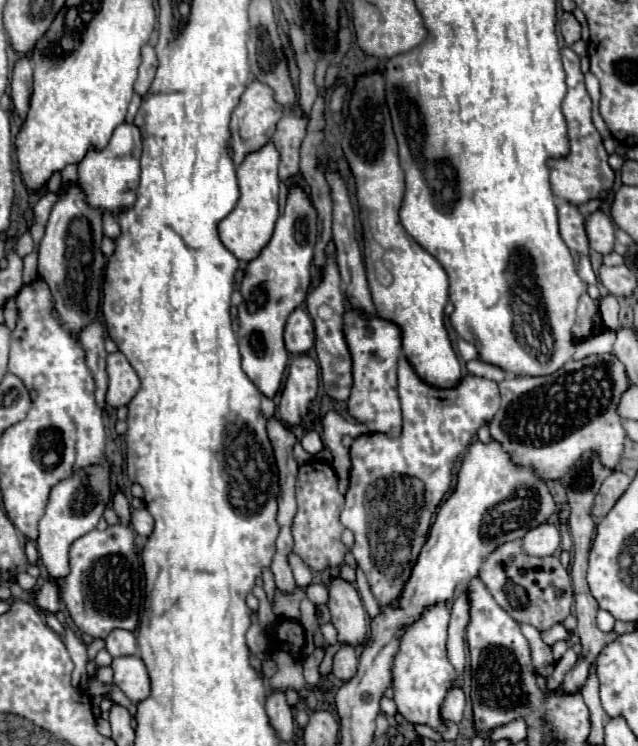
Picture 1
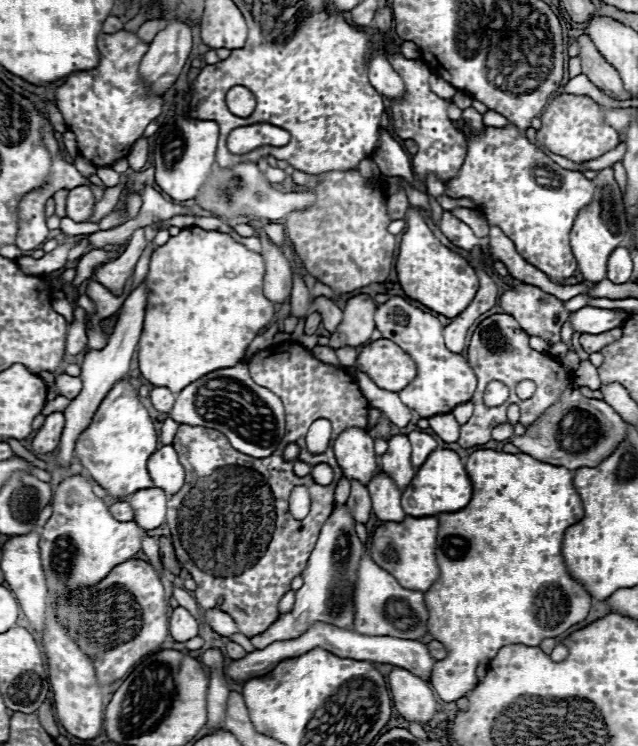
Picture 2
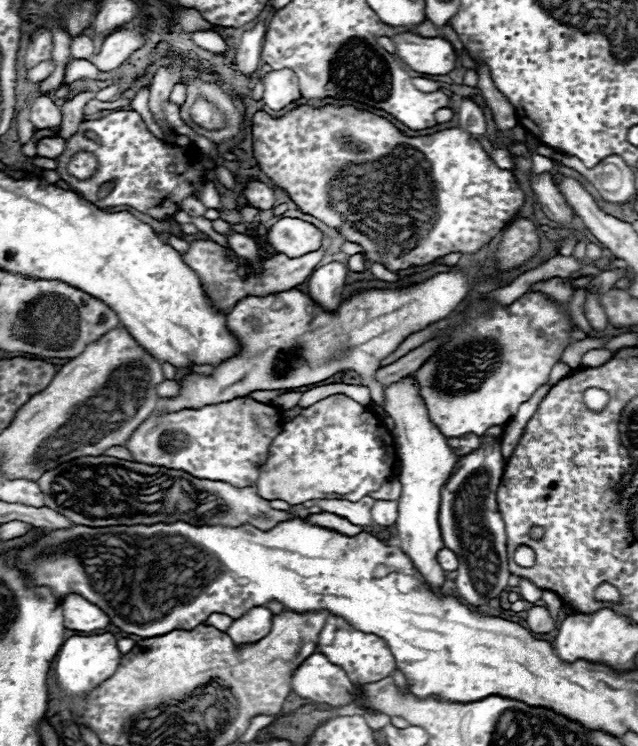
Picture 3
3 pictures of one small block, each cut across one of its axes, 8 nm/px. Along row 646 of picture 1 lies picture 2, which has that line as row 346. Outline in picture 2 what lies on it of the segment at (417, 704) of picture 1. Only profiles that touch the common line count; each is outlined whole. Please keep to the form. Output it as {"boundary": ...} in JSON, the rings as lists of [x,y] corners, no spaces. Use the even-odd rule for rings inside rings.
{"boundary":[[[394,296],[378,306],[374,318],[376,328],[382,332],[382,338],[396,342],[404,352],[412,356],[412,360],[418,366],[414,382],[400,390],[400,398],[410,410],[418,412],[420,418],[432,418],[436,414],[448,414],[458,404],[464,404],[472,398],[476,390],[476,374],[468,366],[466,358],[446,348],[442,340],[442,324],[436,316],[426,314],[420,308],[414,308],[400,296]]]}

